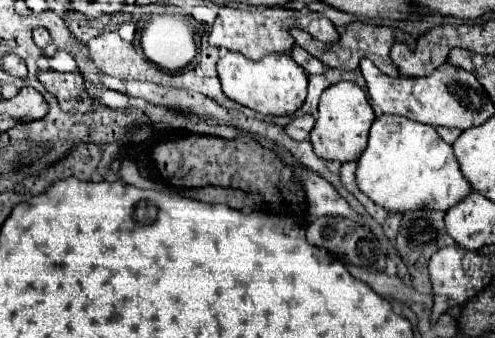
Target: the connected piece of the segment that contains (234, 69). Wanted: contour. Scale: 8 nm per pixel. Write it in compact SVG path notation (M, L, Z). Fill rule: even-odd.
M228 51L218 61L218 77L226 97L264 115L292 115L302 107L306 99L308 75L288 53L274 53L266 55L260 61L252 61L240 53Z

